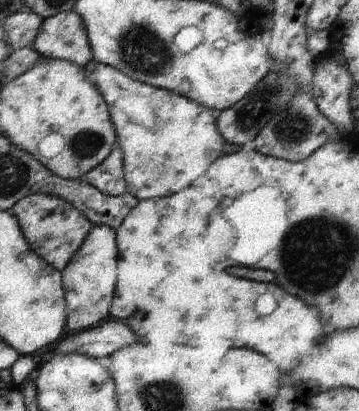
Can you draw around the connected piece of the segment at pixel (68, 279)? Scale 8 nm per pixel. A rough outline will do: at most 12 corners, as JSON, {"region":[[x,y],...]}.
{"region":[[95,224],[63,268],[66,331],[109,317],[116,232]]}

